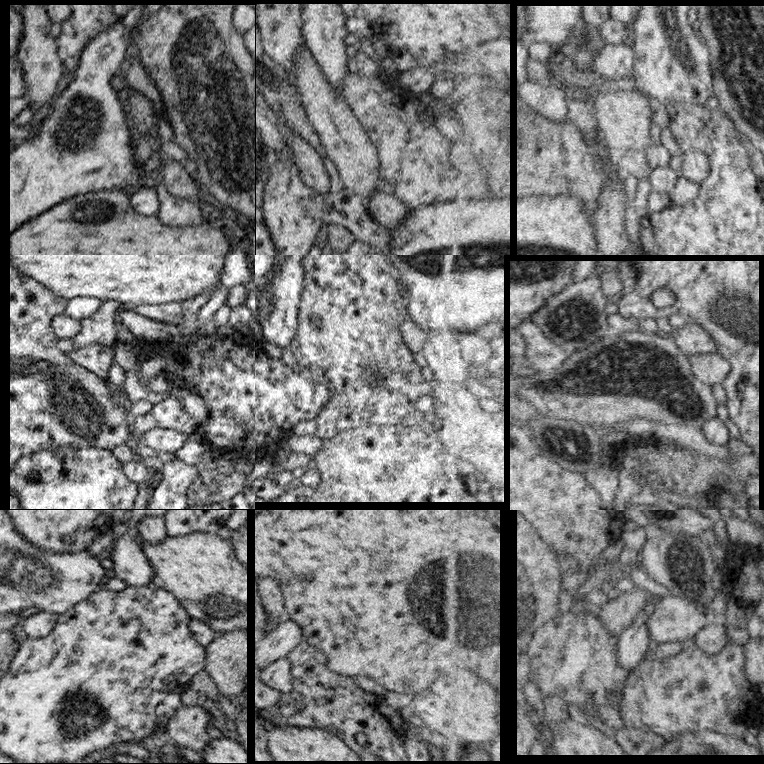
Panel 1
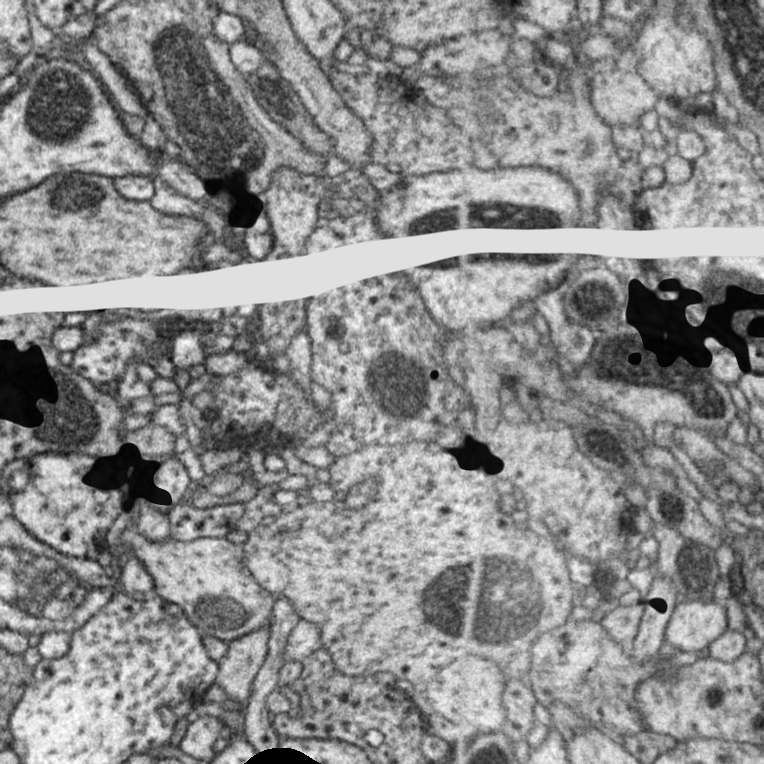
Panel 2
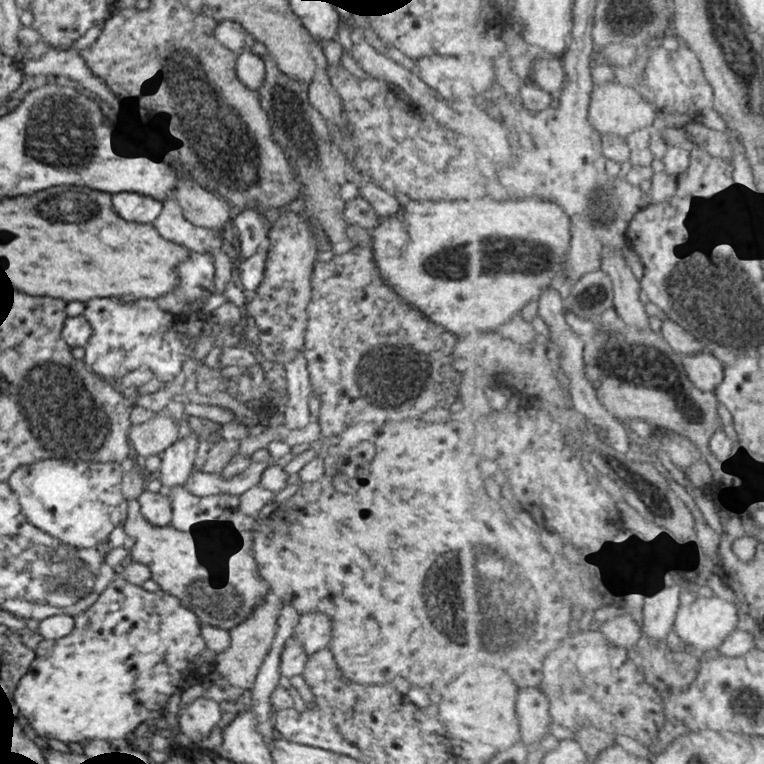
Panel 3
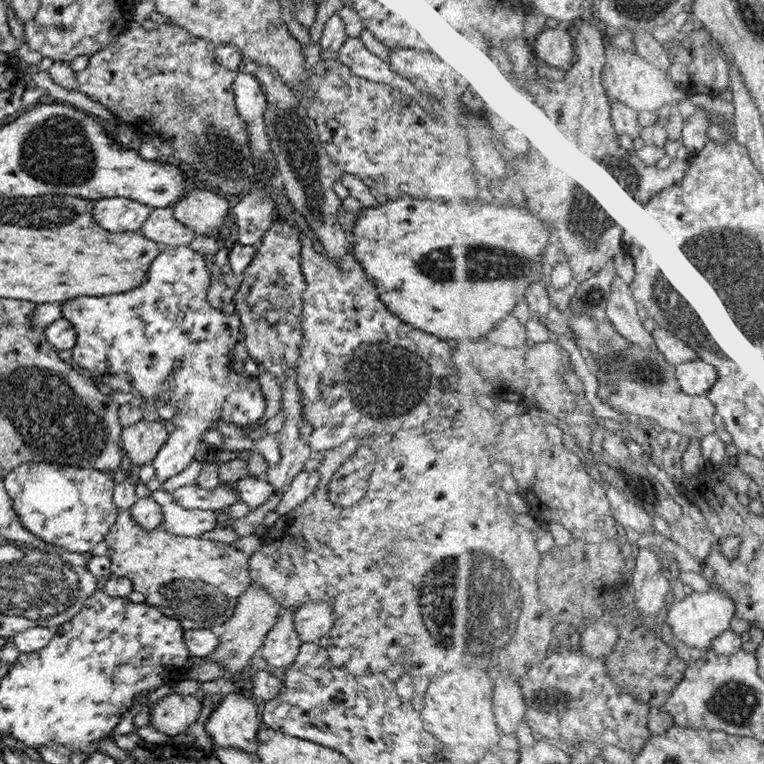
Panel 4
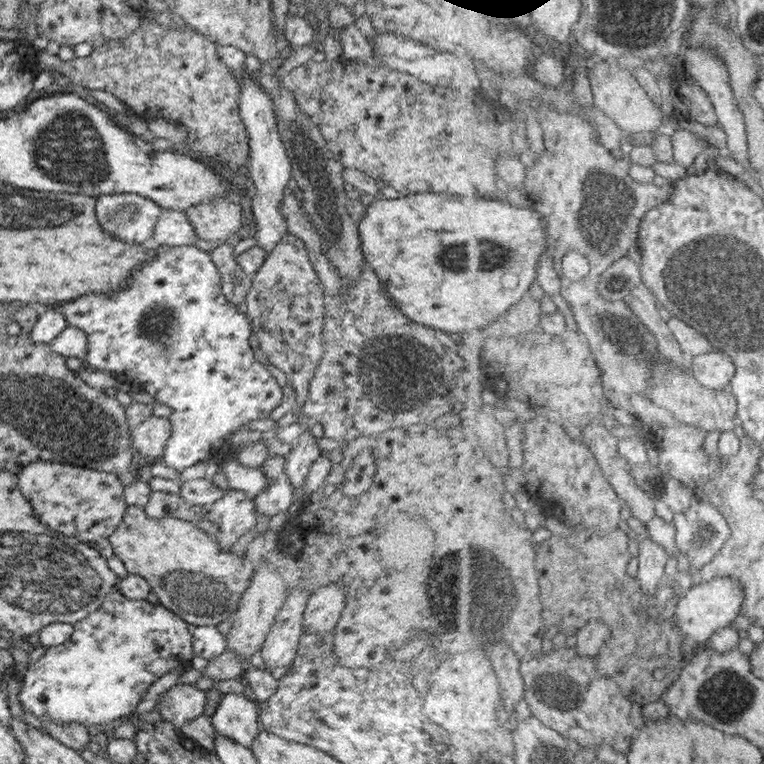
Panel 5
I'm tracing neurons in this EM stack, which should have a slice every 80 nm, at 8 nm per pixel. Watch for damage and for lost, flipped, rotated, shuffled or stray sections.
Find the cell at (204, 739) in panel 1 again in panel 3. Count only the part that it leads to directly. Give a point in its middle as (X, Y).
(195, 719)

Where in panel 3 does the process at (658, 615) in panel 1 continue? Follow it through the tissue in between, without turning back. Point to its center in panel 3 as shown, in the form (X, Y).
(708, 623)

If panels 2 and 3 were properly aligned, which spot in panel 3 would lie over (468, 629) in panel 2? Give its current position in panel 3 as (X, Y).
(473, 639)

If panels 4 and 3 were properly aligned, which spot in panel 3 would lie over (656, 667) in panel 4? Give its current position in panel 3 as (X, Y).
(672, 665)

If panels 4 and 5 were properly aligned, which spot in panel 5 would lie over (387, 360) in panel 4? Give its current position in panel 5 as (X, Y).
(398, 354)

